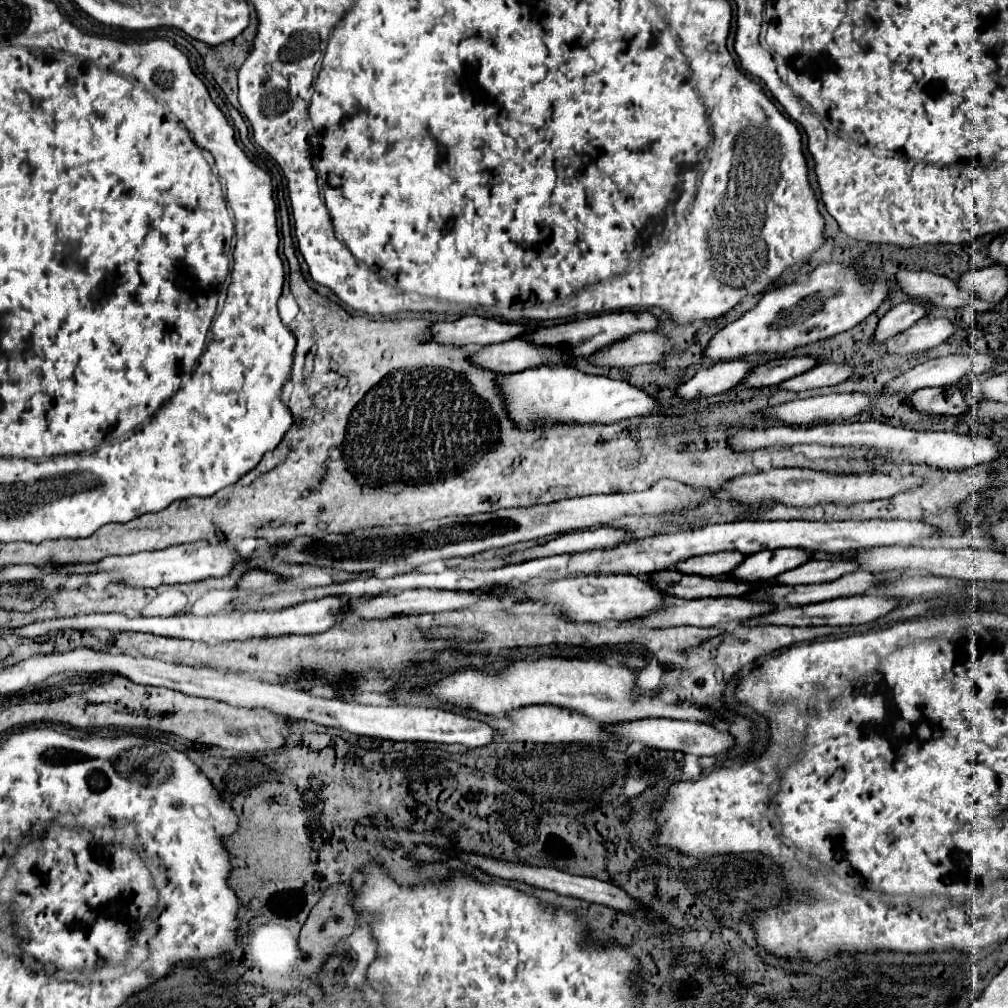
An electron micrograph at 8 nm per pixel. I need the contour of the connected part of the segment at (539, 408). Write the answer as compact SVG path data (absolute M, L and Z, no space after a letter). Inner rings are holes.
M562 365L560 369L526 369L514 375L500 377L500 391L508 405L508 413L522 427L548 421L580 421L580 423L616 423L636 415L658 415L662 407L658 399L640 387L610 377L584 375L574 367Z

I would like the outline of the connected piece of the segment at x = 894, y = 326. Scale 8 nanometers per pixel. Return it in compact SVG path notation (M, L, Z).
M908 301L892 307L876 327L876 341L884 343L888 337L902 333L904 329L912 327L918 319L922 319L926 313L928 313L928 305L920 301Z

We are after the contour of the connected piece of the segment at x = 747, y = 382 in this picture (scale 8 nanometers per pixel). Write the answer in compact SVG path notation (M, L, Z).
M798 355L798 357L778 357L772 359L764 365L758 365L756 371L752 371L744 379L744 387L770 387L770 385L780 385L786 379L792 379L796 375L802 375L810 371L812 367L818 365L818 357L808 357L808 355Z

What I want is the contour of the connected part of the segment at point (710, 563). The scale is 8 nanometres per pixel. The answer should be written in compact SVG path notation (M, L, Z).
M718 551L718 553L706 553L696 555L686 561L680 561L680 569L684 573L700 573L704 577L722 577L732 573L742 561L746 559L740 551Z

